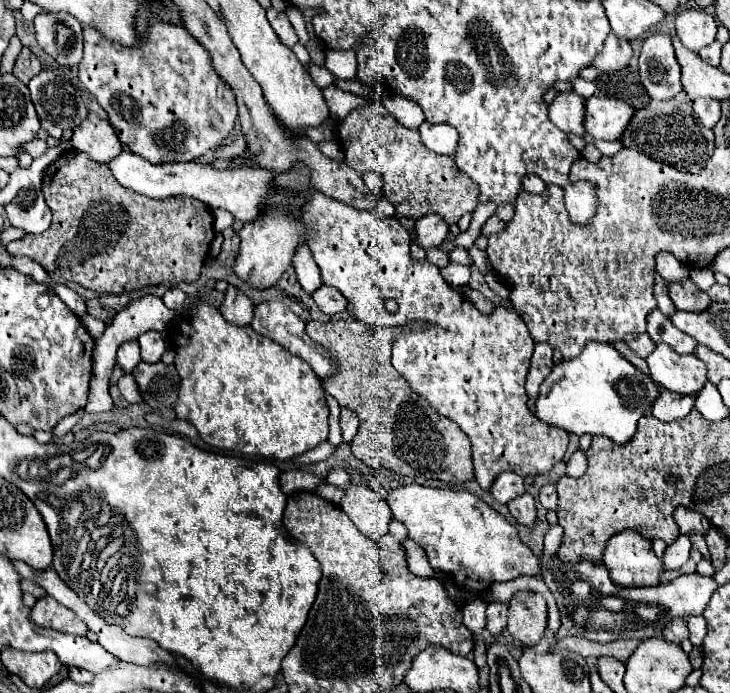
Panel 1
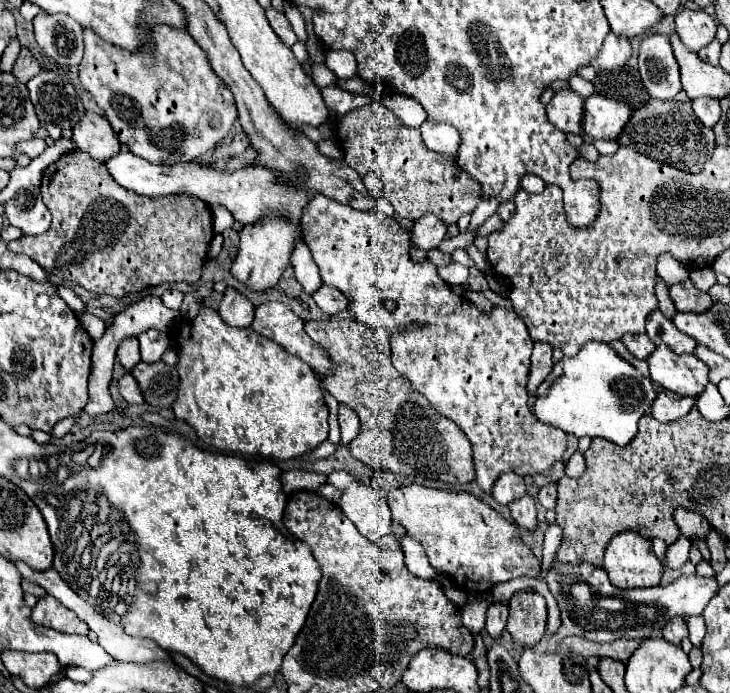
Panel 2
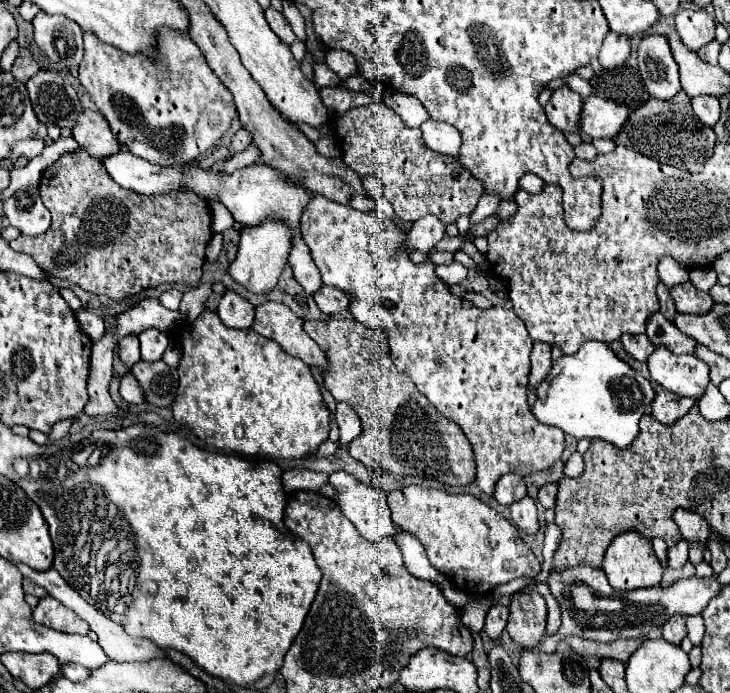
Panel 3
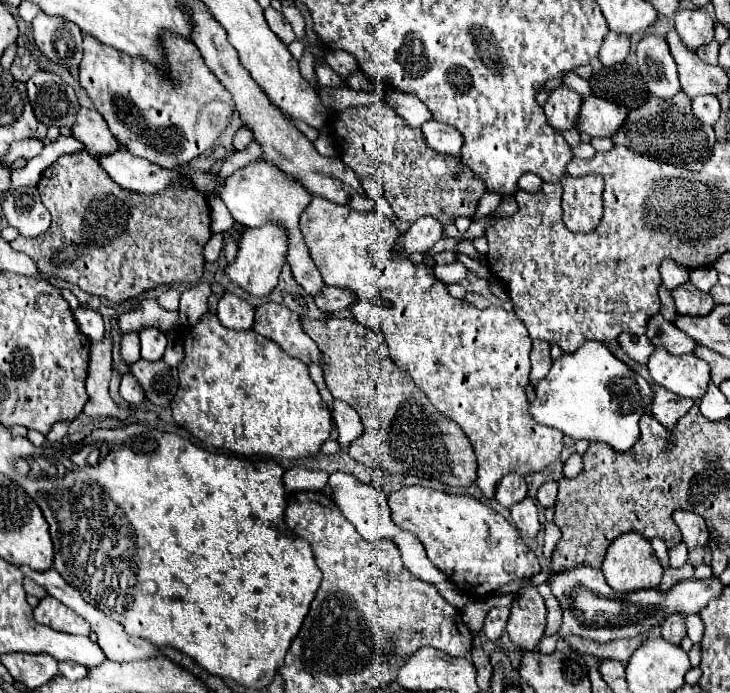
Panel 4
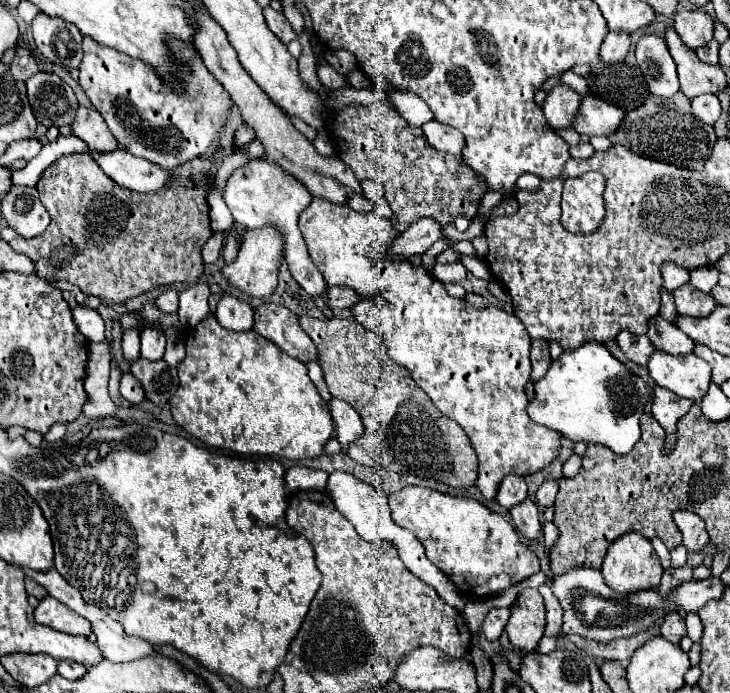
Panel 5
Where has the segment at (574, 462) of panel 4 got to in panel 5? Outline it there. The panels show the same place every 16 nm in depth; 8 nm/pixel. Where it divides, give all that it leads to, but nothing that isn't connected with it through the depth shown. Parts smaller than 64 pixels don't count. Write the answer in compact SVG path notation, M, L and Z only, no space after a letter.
M572 454L572 456L564 462L564 478L574 478L580 470L582 470L582 456Z

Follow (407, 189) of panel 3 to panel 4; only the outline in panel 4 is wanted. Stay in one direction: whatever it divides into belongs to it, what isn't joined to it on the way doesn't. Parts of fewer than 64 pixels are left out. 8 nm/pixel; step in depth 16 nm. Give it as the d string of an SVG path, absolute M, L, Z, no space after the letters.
M384 102L348 108L330 122L340 158L360 180L374 176L386 190L386 198L402 222L416 222L422 216L436 216L442 224L454 224L458 216L472 216L484 184L468 172L458 156L432 152L424 144L420 128L408 128L404 120Z

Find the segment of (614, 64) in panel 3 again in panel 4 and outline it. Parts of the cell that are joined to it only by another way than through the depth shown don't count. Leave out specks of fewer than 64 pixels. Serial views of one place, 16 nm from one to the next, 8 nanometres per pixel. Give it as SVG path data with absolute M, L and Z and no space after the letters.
M608 32L608 36L604 38L604 44L600 48L600 56L598 58L600 58L602 66L612 68L616 64L622 64L628 54L630 54L630 38L614 34L614 32Z

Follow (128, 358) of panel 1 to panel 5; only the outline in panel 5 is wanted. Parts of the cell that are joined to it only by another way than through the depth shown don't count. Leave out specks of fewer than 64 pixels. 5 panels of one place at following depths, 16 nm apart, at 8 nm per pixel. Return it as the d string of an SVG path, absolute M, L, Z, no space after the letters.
M130 330L122 336L122 354L132 363L140 358L140 332L138 330Z

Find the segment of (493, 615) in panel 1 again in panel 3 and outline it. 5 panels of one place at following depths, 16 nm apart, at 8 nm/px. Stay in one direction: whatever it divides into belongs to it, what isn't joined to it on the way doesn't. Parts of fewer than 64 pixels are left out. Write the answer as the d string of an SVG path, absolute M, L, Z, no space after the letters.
M492 606L486 616L484 632L496 640L502 634L502 630L506 628L506 620L508 620L508 606Z

